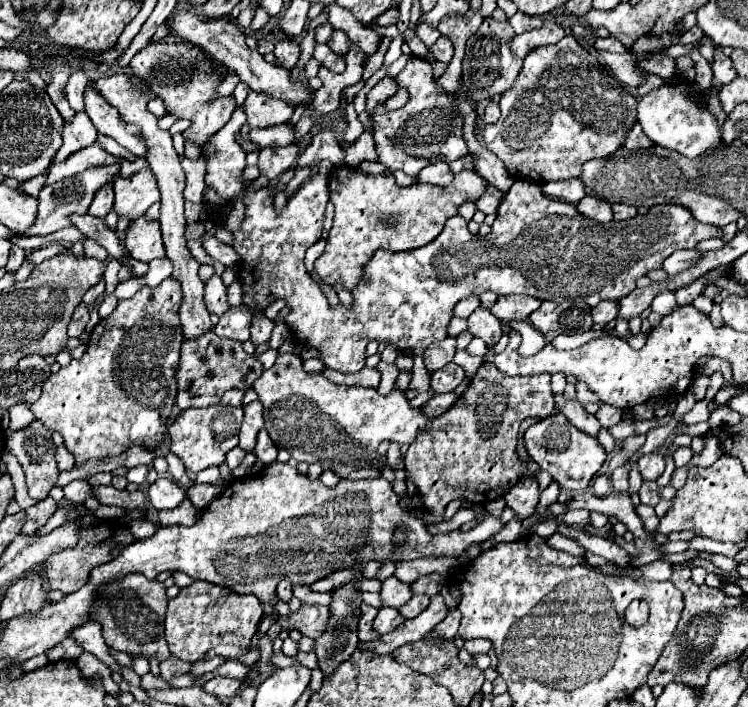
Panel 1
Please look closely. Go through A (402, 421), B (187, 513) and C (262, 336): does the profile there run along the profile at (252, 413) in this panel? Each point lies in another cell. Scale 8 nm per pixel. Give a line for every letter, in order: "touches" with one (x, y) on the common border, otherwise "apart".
A: touches (262, 413)
B: apart
C: apart

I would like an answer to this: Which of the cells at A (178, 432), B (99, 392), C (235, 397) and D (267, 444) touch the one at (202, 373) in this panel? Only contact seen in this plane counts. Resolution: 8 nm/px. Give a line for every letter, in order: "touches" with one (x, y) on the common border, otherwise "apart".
A: touches (199, 407)
B: touches (176, 372)
C: touches (229, 389)
D: apart

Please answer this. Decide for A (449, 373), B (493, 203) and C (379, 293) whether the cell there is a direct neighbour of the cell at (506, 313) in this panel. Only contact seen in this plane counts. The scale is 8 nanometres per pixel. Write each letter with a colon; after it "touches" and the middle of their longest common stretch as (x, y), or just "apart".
A: apart
B: apart
C: touches (521, 294)

